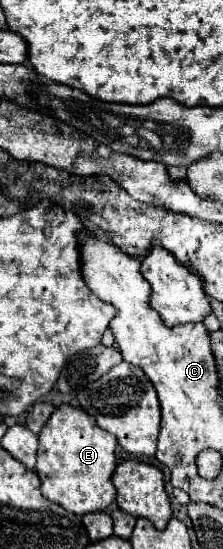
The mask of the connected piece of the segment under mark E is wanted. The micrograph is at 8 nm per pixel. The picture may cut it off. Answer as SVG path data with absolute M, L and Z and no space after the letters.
M60 405L38 437L38 463L42 495L76 515L104 511L116 497L112 473L116 469L118 441L108 431L100 429L92 415L72 405Z

